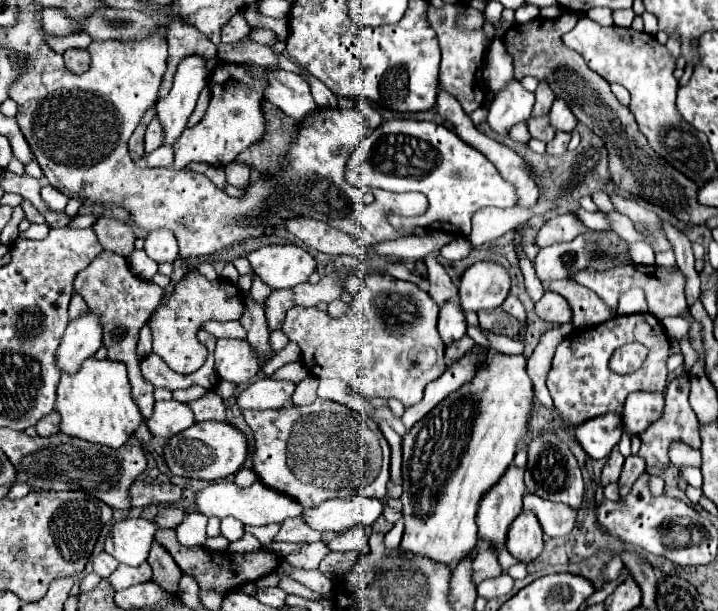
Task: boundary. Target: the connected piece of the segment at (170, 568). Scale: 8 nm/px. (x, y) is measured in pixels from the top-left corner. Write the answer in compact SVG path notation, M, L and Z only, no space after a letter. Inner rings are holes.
M154 542L148 554L148 564L154 570L152 578L156 578L156 584L166 592L174 594L178 590L178 580L182 578L182 572L178 564L174 564L174 558L168 554L168 550L158 542Z

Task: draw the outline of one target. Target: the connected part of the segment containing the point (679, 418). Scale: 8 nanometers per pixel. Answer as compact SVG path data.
M674 376L666 388L666 408L664 414L660 416L660 420L656 420L652 426L648 426L638 438L640 438L640 452L638 456L644 458L646 468L658 468L658 470L666 470L670 466L670 458L668 458L668 450L670 444L680 440L692 448L701 447L700 424L698 418L694 414L694 410L688 404L688 394L690 394L690 378L688 376Z

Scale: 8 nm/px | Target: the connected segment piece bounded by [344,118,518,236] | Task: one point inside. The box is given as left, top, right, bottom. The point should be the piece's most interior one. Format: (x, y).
(402, 155)

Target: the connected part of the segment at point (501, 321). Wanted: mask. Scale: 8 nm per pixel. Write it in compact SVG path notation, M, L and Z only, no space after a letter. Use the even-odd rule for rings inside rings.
M502 308L482 310L482 312L478 312L478 320L484 330L490 330L490 332L502 334L502 336L510 336L510 338L516 338L522 328L520 322L514 316L506 314Z

